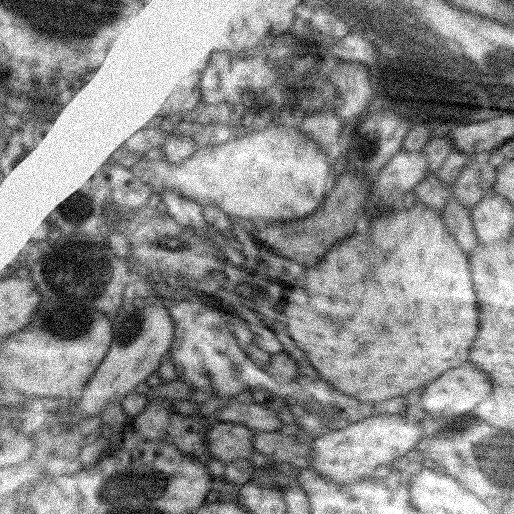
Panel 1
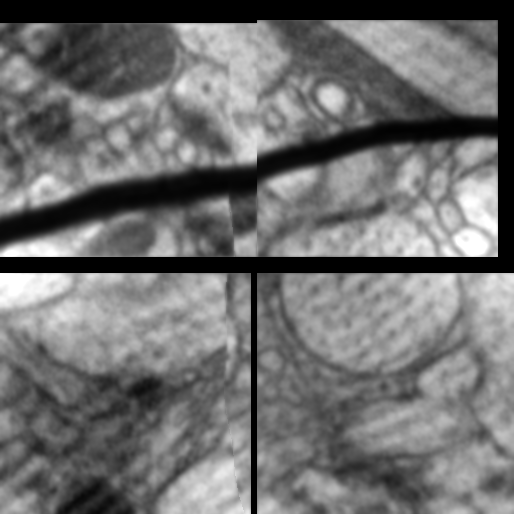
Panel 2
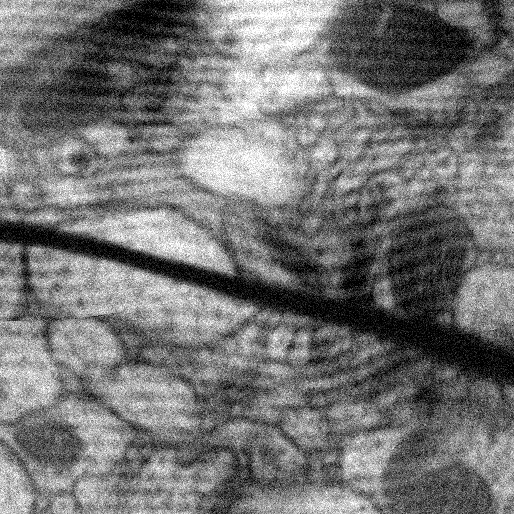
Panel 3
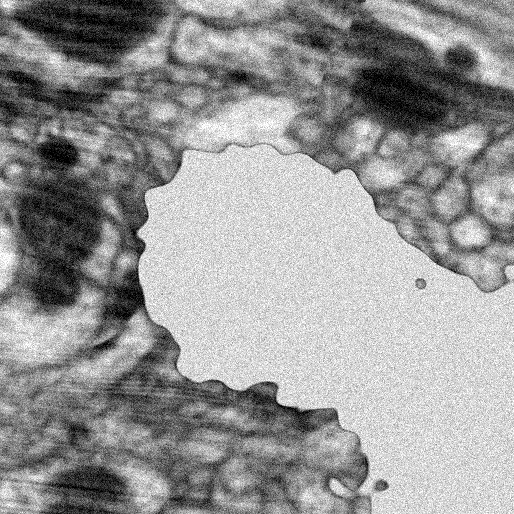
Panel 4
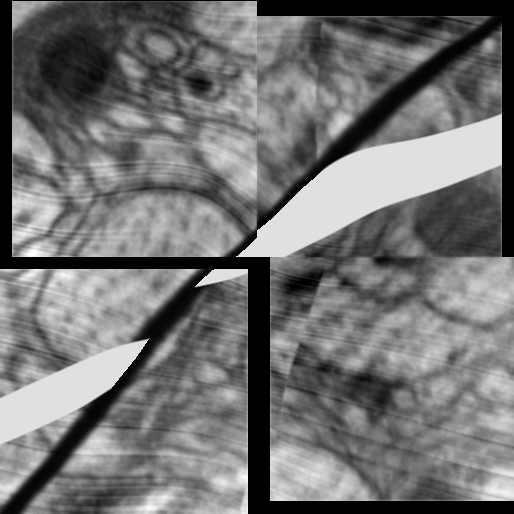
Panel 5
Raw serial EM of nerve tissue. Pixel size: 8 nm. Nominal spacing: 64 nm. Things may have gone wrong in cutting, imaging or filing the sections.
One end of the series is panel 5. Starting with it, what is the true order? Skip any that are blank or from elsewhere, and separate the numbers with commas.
5, 2, 3, 4, 1

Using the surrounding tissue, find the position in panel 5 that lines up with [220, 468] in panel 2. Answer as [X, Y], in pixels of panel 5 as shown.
[320, 467]

